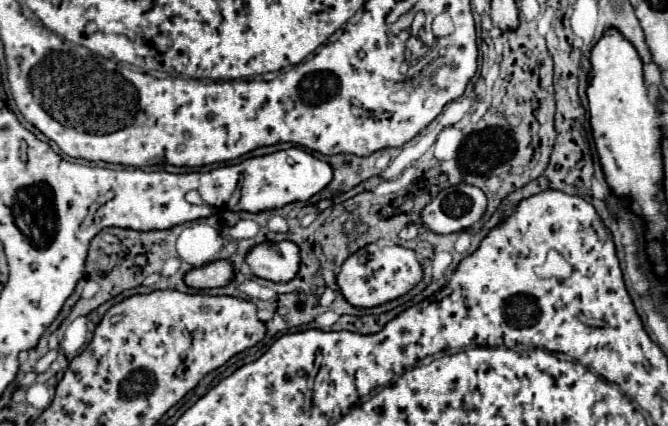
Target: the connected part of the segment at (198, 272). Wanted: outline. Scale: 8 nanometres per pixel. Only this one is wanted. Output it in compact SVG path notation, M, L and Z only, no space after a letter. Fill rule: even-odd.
M212 261L204 267L194 267L184 275L184 283L190 289L210 289L224 287L234 277L232 265L228 261Z

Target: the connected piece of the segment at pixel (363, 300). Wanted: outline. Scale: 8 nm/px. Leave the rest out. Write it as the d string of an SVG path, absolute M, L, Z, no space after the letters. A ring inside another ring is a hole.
M370 243L362 247L358 253L350 255L336 275L336 283L340 287L342 297L354 305L354 307L376 307L386 301L398 299L404 293L408 293L414 283L422 279L422 267L416 261L416 255L412 249L392 245L392 247L378 247L376 243Z

